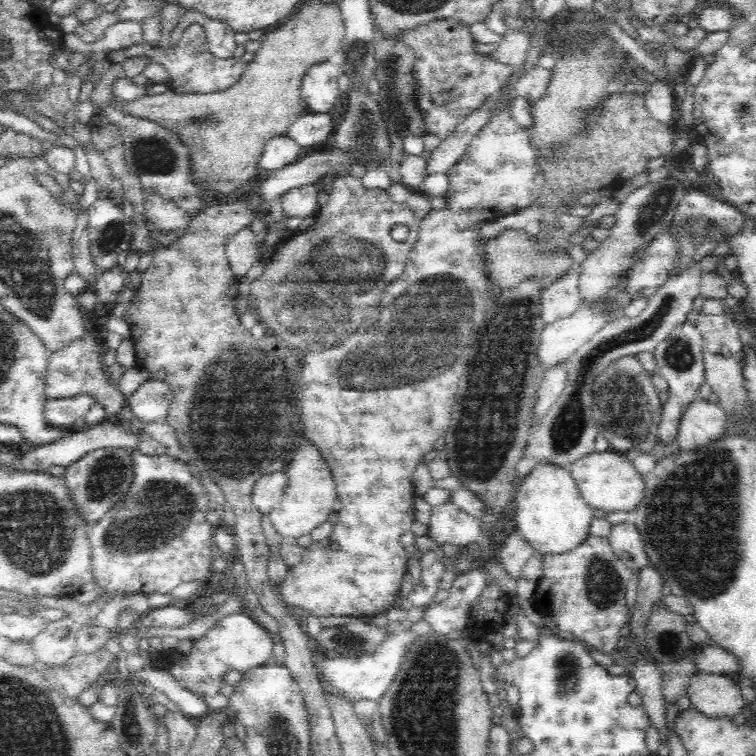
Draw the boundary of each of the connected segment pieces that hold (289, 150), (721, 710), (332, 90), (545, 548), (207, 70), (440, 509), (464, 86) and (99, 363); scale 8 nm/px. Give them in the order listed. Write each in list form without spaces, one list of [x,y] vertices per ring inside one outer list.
[[[287,134],[272,136],[266,142],[258,162],[258,166],[260,165],[260,170],[262,170],[262,176],[274,174],[276,170],[298,161],[301,157],[300,148],[302,147],[296,144],[296,141]]]
[[[697,672],[688,683],[687,696],[691,701],[691,706],[706,717],[732,719],[739,712],[747,712],[747,704],[742,697],[738,680],[733,676]]]
[[[330,62],[311,66],[303,76],[301,95],[308,112],[328,113],[340,99],[338,76],[343,70]]]
[[[552,463],[538,464],[521,480],[514,502],[516,502],[516,528],[536,554],[562,554],[574,550],[589,536],[593,510],[582,497],[572,478],[570,466]]]
[[[198,24],[188,26],[183,32],[179,44],[174,47],[168,45],[152,47],[150,44],[141,41],[139,44],[130,46],[120,51],[110,51],[109,63],[122,63],[128,58],[147,58],[150,62],[158,63],[166,68],[170,75],[167,83],[170,90],[176,94],[206,94],[216,91],[223,91],[236,84],[242,76],[246,64],[236,58],[215,58],[210,52],[204,28]]]
[[[451,503],[432,507],[431,511],[428,537],[433,538],[437,544],[448,543],[466,549],[470,544],[483,540],[480,518],[468,515]]]
[[[452,18],[402,30],[396,38],[415,53],[416,61],[412,68],[416,77],[417,108],[424,118],[426,133],[434,134],[440,140],[448,138],[455,127],[468,114],[478,110],[489,96],[497,93],[513,73],[511,66],[477,54],[469,28]]]
[[[86,331],[81,337],[74,339],[67,347],[48,353],[45,393],[48,399],[72,398],[89,394],[97,404],[102,404],[108,419],[126,413],[123,406],[124,396],[117,385],[112,383],[103,361],[103,352],[94,334]]]

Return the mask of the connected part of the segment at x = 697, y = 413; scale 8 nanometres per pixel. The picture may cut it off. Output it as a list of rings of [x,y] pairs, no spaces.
[[[696,396],[683,410],[678,427],[676,444],[681,451],[696,452],[720,440],[729,425],[726,411],[702,397]]]

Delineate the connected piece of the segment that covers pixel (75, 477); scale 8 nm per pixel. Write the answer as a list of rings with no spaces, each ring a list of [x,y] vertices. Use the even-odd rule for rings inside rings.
[[[112,447],[99,449],[84,455],[76,463],[66,467],[63,478],[80,518],[86,524],[98,523],[109,512],[108,510],[115,508],[116,504],[129,494],[134,479],[132,455],[126,449]]]

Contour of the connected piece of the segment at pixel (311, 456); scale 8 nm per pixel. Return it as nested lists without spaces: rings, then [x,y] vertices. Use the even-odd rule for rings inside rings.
[[[302,436],[297,443],[296,451],[284,471],[288,481],[279,504],[269,513],[269,519],[277,533],[284,540],[294,541],[327,522],[330,514],[338,508],[336,482],[330,468],[316,447]]]

